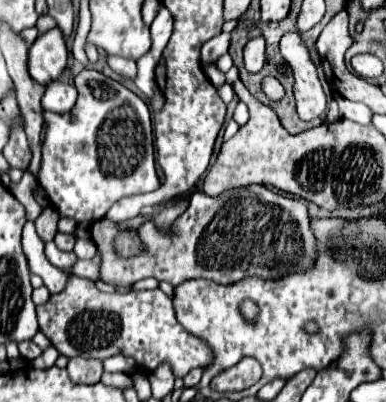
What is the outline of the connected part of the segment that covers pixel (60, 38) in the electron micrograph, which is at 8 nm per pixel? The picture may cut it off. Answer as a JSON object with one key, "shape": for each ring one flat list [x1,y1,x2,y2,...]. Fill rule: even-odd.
{"shape":[[54,27,38,35,38,39,32,43,28,51,30,77,40,85,48,85,66,71,66,65,68,65,68,49,62,31]]}

